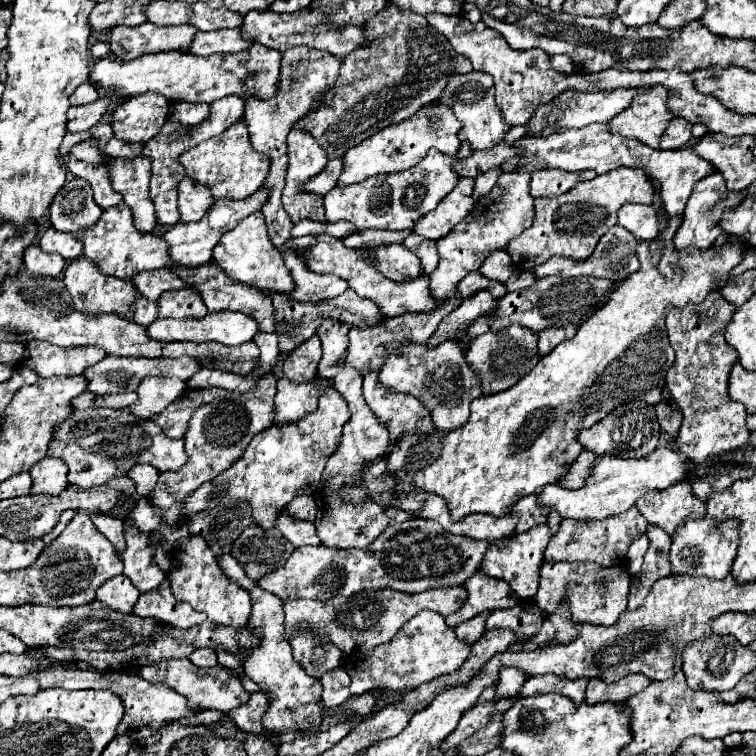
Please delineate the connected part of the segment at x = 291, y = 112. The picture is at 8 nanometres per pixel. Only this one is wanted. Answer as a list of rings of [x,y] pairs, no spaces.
[[[292,48],[284,54],[282,58],[282,72],[280,72],[280,86],[278,86],[278,94],[272,100],[258,100],[258,98],[248,98],[246,100],[246,126],[250,132],[250,140],[252,146],[260,152],[260,154],[268,154],[272,160],[270,166],[270,174],[266,178],[266,188],[270,198],[266,200],[262,214],[268,226],[268,234],[270,240],[276,248],[280,248],[288,238],[290,238],[290,230],[292,230],[292,222],[286,214],[286,210],[282,208],[280,202],[280,194],[284,188],[284,176],[286,176],[286,168],[288,168],[288,148],[286,148],[286,136],[290,132],[290,128],[304,118],[304,114],[308,114],[308,110],[316,108],[316,102],[324,96],[324,92],[332,86],[332,82],[338,78],[338,70],[340,70],[342,60],[322,52],[322,50],[310,50],[310,48]]]

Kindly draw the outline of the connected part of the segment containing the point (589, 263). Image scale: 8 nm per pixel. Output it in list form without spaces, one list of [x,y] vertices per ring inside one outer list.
[[[614,226],[612,230],[608,230],[608,234],[604,234],[594,250],[594,254],[584,260],[584,262],[578,262],[578,260],[568,260],[568,258],[550,258],[546,264],[542,266],[536,266],[534,272],[538,278],[544,278],[544,276],[562,276],[562,278],[576,278],[576,276],[594,276],[594,278],[608,278],[616,284],[620,284],[622,280],[626,280],[632,272],[638,270],[640,262],[636,258],[636,246],[638,246],[638,240],[628,232],[624,230],[622,226]]]

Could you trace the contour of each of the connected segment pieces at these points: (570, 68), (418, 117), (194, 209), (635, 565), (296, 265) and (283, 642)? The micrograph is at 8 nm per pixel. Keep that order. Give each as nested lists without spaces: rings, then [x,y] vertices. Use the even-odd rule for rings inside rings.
[[[552,56],[550,58],[551,66],[554,70],[560,70],[562,74],[574,74],[576,68],[572,64],[572,58],[566,56]]]
[[[436,102],[428,104],[428,106],[420,108],[414,116],[402,120],[400,124],[392,124],[392,126],[376,132],[374,136],[366,138],[358,146],[350,148],[344,156],[344,172],[340,174],[338,186],[356,184],[356,182],[362,182],[376,174],[392,174],[392,172],[408,170],[408,168],[416,166],[416,162],[420,162],[420,158],[424,158],[424,154],[428,154],[430,148],[436,148],[442,154],[452,156],[458,152],[458,146],[460,146],[460,142],[458,142],[460,126],[462,126],[462,122],[456,120],[456,116],[452,114],[452,108],[448,108],[444,104],[436,104]]]
[[[184,178],[178,186],[178,204],[180,204],[180,222],[196,222],[200,220],[208,208],[212,206],[214,198],[208,186],[200,186],[192,182],[192,178]]]
[[[640,536],[638,540],[632,542],[630,550],[628,550],[628,570],[630,574],[638,574],[640,572],[640,566],[642,566],[642,558],[648,550],[648,538],[646,536]]]
[[[288,250],[282,256],[296,282],[296,290],[292,292],[292,298],[296,302],[318,304],[318,302],[340,296],[348,288],[348,282],[344,282],[342,278],[310,272],[306,268],[306,260],[298,254],[298,250]]]
[[[222,548],[220,554],[216,554],[220,570],[238,586],[248,590],[252,598],[252,620],[248,626],[260,634],[260,646],[252,650],[252,654],[244,660],[244,672],[250,680],[254,680],[262,690],[270,694],[272,706],[262,718],[264,730],[268,736],[278,740],[280,732],[292,730],[304,730],[304,714],[322,714],[318,702],[320,702],[320,680],[308,676],[304,670],[300,670],[298,662],[292,658],[292,648],[288,640],[284,638],[284,610],[282,610],[282,600],[276,594],[270,594],[262,590],[256,582],[252,582],[244,568],[240,568],[240,562],[234,558],[232,548]],[[292,718],[292,720],[290,720]]]

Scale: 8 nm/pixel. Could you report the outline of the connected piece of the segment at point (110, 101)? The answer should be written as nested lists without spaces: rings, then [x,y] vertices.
[[[104,96],[86,106],[72,106],[68,110],[68,132],[76,134],[76,132],[90,130],[106,112],[112,112],[116,104],[118,104],[116,98]]]

